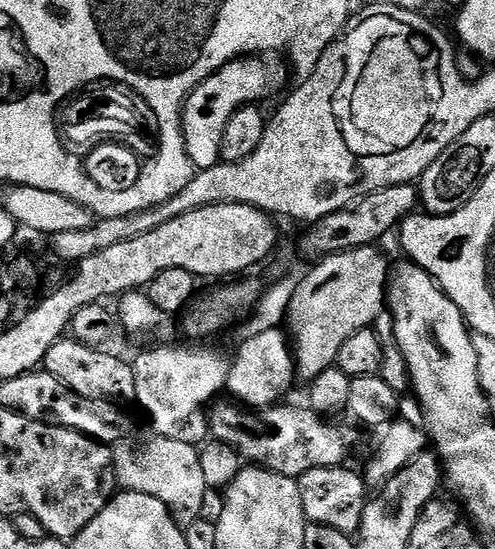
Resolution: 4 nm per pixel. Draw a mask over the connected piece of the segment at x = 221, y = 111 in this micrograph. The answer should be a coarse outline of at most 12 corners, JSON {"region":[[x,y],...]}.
{"region":[[237,57],[182,105],[196,171],[218,161],[226,121],[268,91],[260,57]]}

